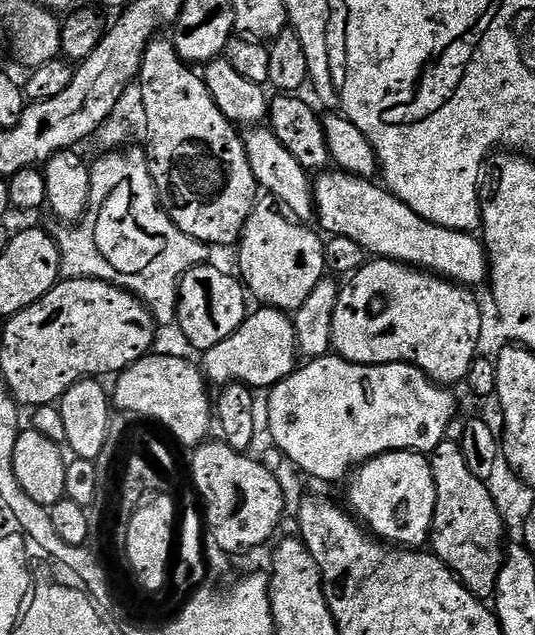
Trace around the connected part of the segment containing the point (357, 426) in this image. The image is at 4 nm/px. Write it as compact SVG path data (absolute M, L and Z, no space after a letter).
M326 356L314 358L298 365L291 376L287 376L278 386L272 387L269 394L269 430L273 433L273 442L298 466L306 470L313 478L321 482L337 482L348 479L365 462L377 458L380 454L390 454L396 450L415 450L418 452L433 452L441 442L444 442L450 433L449 425L457 414L457 402L453 399L452 389L438 384L419 369L418 366L411 366L408 362L392 362L382 366L364 366L358 362L348 362L340 356Z

